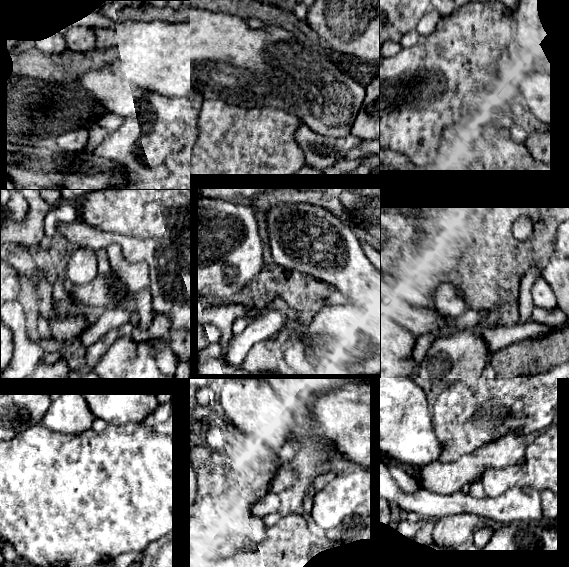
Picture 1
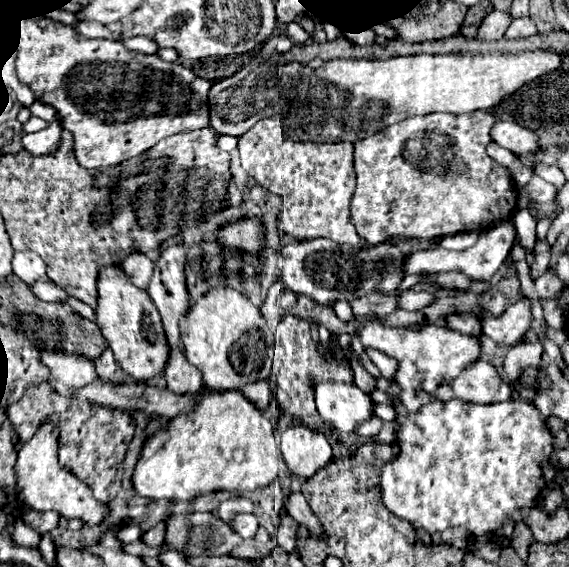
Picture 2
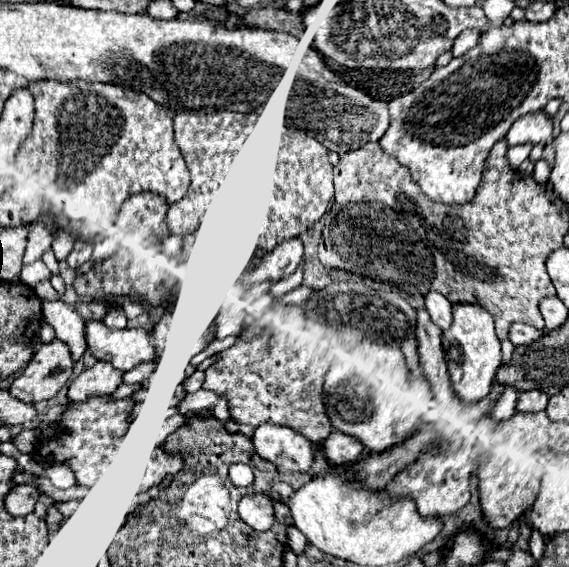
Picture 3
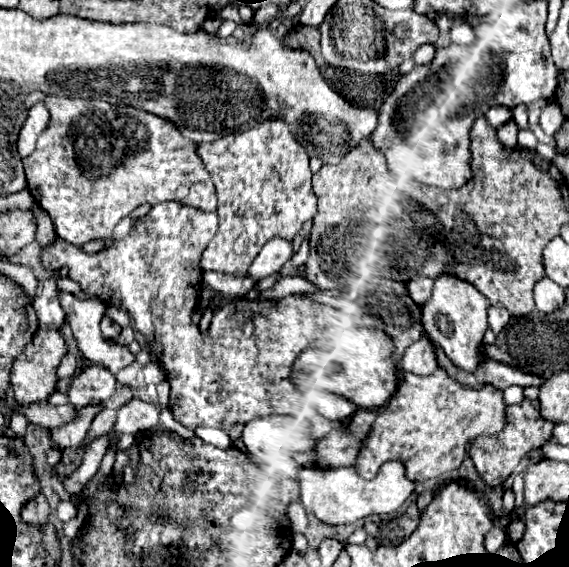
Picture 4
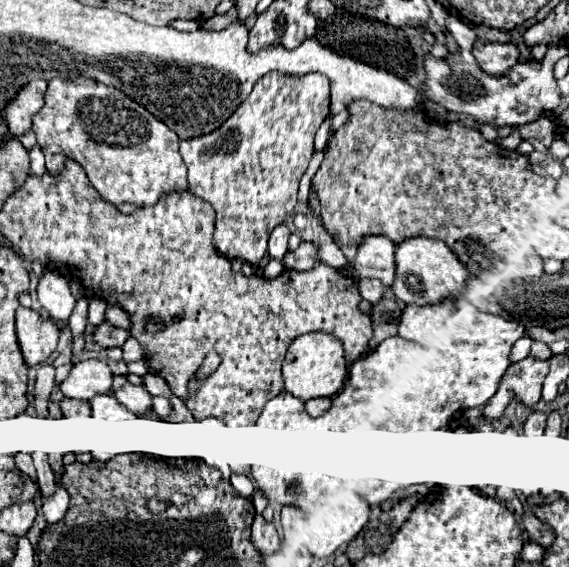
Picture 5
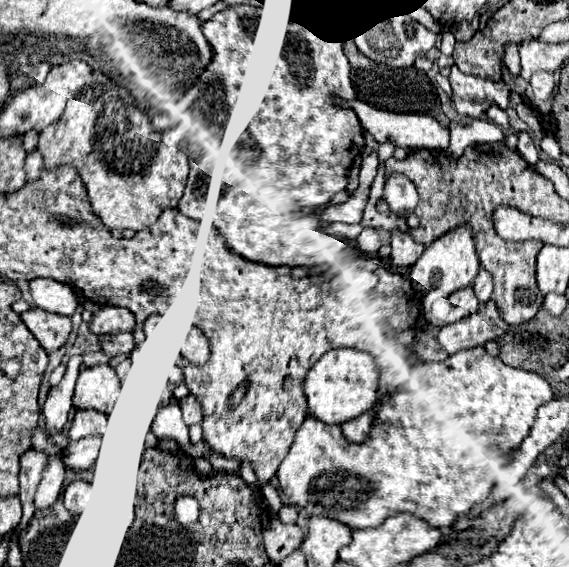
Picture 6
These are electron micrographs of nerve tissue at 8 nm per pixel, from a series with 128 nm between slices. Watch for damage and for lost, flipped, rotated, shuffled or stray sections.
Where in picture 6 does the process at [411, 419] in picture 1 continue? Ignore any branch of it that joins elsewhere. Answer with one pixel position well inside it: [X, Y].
[379, 548]

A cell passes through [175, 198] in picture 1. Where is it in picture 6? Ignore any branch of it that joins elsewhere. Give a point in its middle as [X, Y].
[138, 176]

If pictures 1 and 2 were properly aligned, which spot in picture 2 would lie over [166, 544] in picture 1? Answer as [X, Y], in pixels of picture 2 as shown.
[395, 532]

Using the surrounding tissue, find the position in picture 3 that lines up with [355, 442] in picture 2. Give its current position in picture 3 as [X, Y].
[225, 420]

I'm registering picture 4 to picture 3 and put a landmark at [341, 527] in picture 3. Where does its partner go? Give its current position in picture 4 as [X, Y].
[341, 478]

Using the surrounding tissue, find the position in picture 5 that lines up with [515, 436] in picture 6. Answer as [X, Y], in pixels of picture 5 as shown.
[475, 378]

